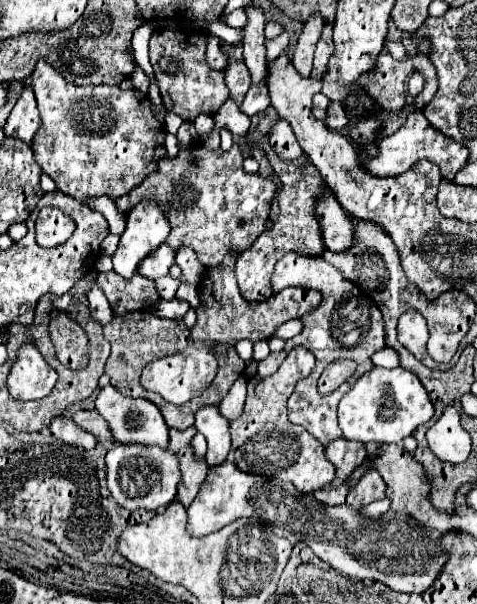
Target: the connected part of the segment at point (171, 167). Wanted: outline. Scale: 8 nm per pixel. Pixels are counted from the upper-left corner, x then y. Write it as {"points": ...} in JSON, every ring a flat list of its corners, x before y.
{"points":[[194,140,190,146,178,146,180,152,176,158,164,154,156,172,146,176,146,182,130,194,120,196,116,206,122,214,128,214,134,204,142,200,156,200,156,204,166,212,172,228,168,244,174,250,190,246,196,250,198,260,206,268,218,266,226,256,234,256,250,248,252,240,256,240,256,236,264,230,276,184,270,178,244,172,244,152,238,142,228,152,222,148,210,150,200,140]]}

